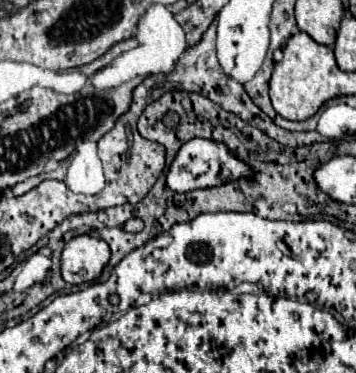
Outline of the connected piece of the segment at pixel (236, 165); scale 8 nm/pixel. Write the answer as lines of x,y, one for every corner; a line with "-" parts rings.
192,138
178,150
176,158
172,160
166,176
166,184
174,192
190,192
198,188
214,188
214,186
220,186
222,182
238,180
244,176
252,180
252,168
248,168
248,164
244,164
244,160
240,160
224,142

